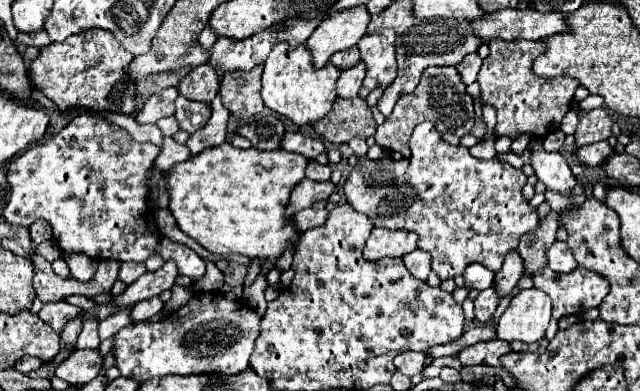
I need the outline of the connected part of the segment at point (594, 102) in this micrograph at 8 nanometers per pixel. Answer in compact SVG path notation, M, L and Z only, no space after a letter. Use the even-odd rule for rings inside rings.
M590 94L579 103L579 115L584 115L595 108L602 107L603 103L604 100L601 96Z

